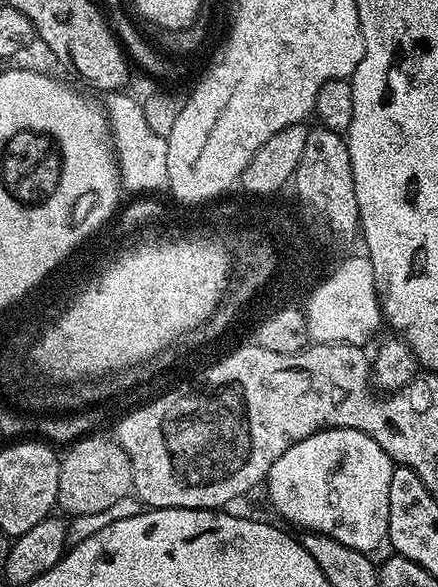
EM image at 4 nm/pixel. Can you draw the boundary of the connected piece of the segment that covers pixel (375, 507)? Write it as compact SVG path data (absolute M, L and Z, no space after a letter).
M331 427L328 431L318 431L301 441L297 441L269 469L265 480L267 495L273 506L279 510L283 519L292 523L290 526L304 527L302 530L316 535L328 535L349 549L375 553L379 546L384 546L389 529L389 481L393 481L396 464L363 431L348 427Z

